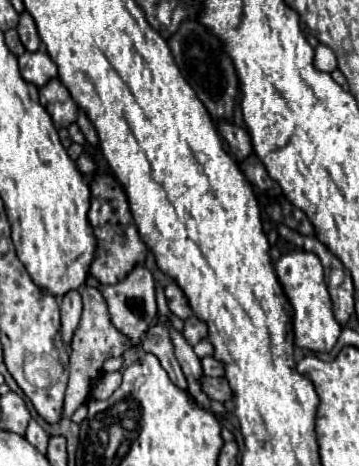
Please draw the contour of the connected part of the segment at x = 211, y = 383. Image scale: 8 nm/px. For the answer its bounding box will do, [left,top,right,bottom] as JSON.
[203,377,233,403]

